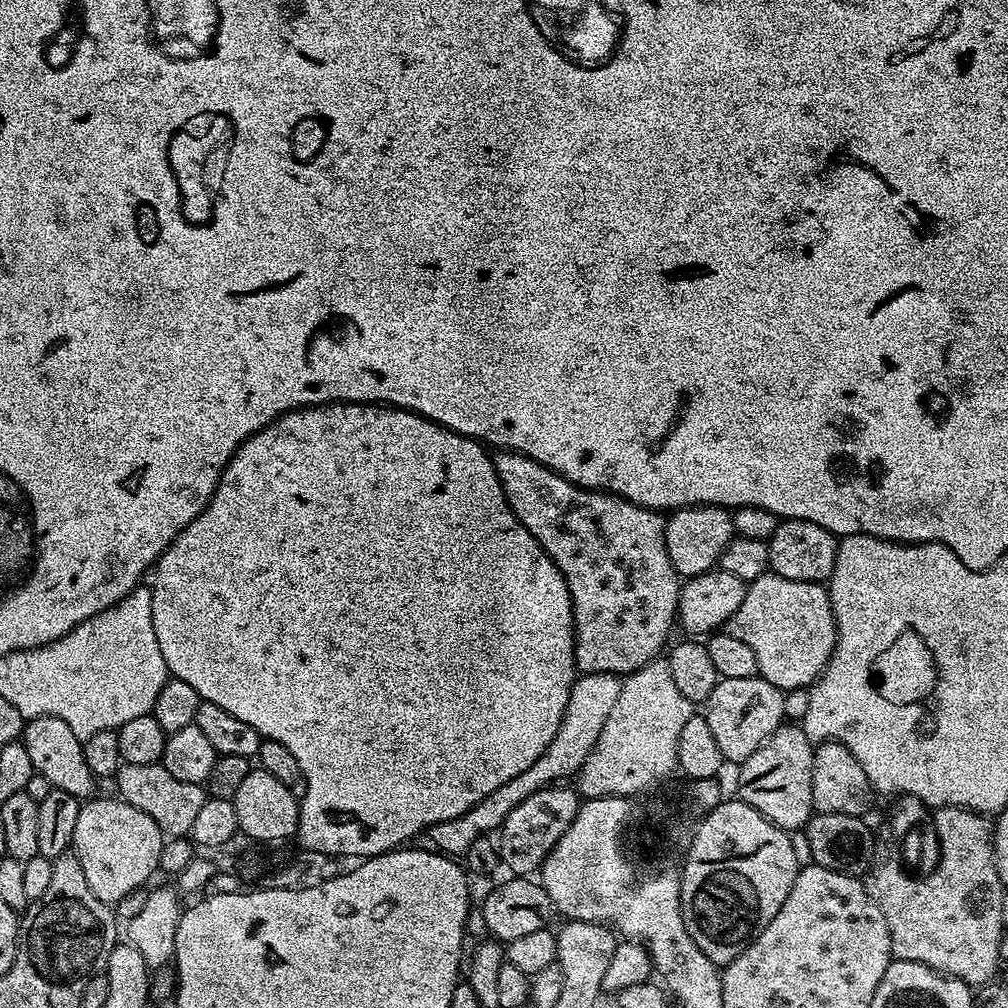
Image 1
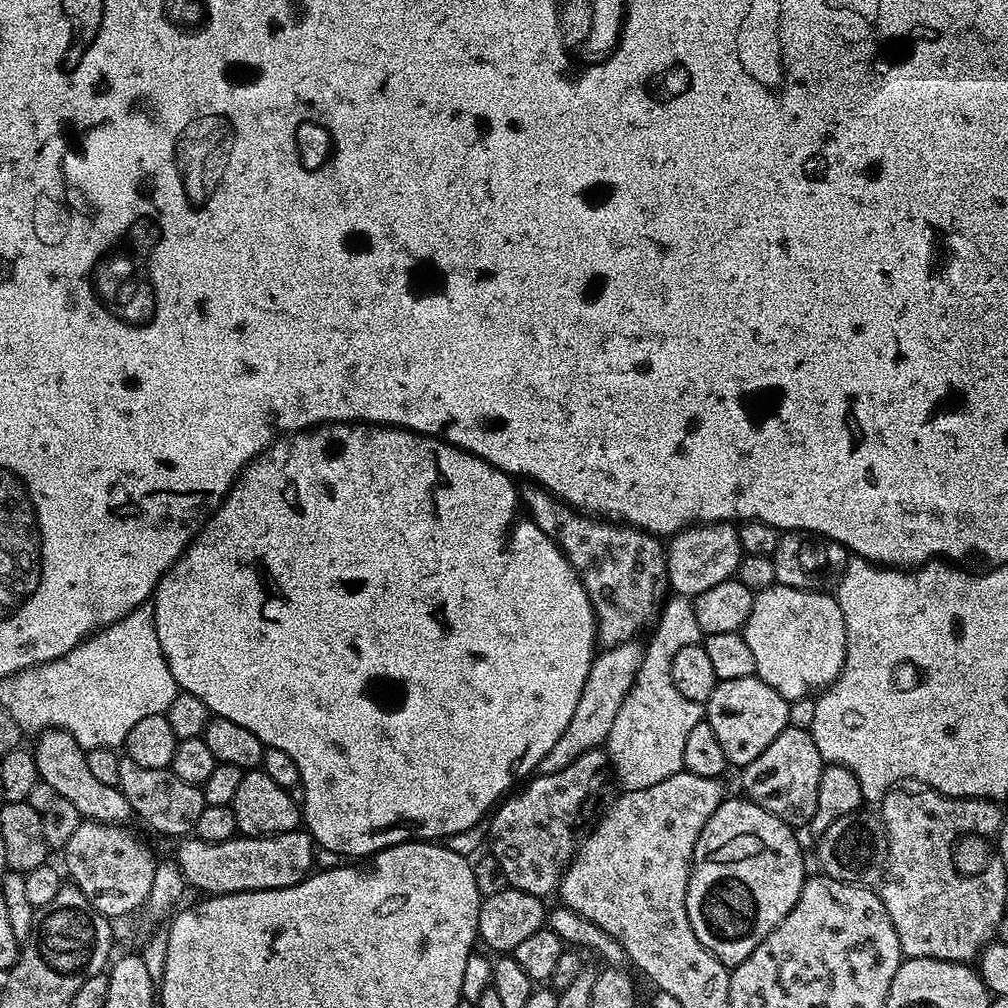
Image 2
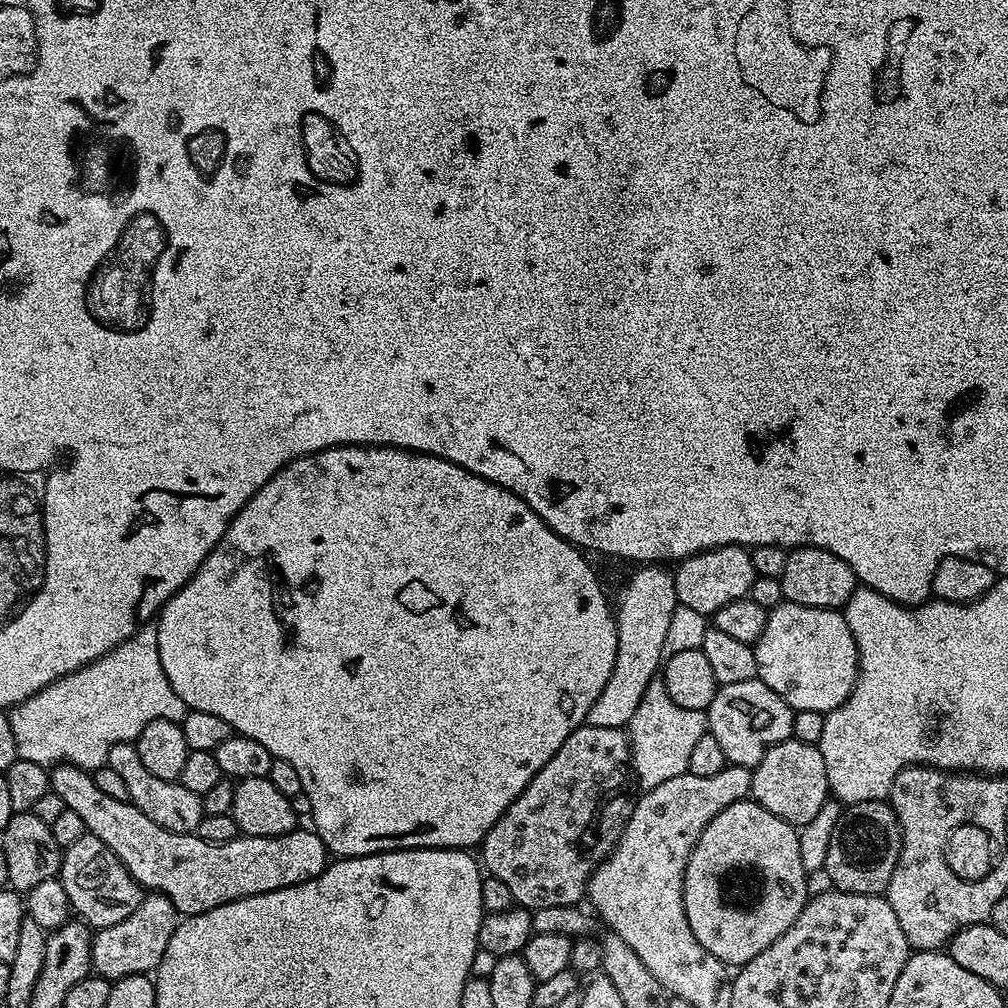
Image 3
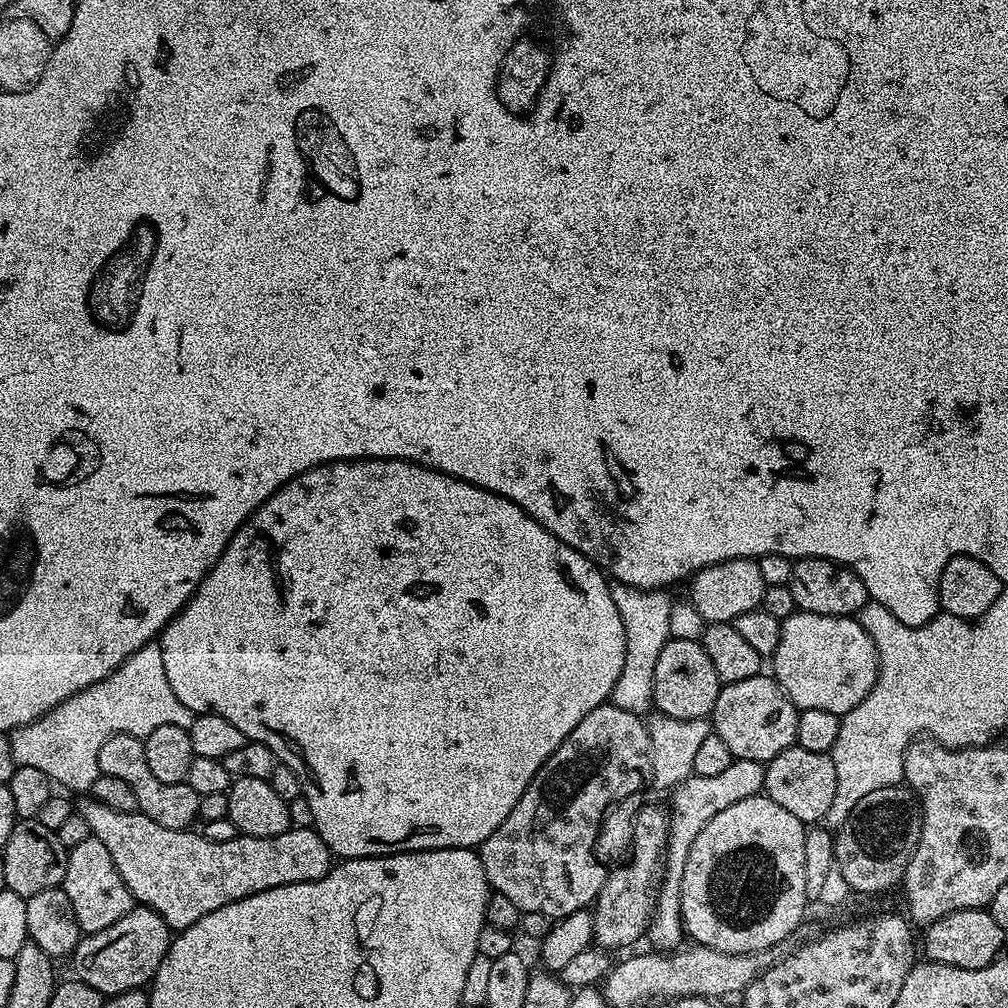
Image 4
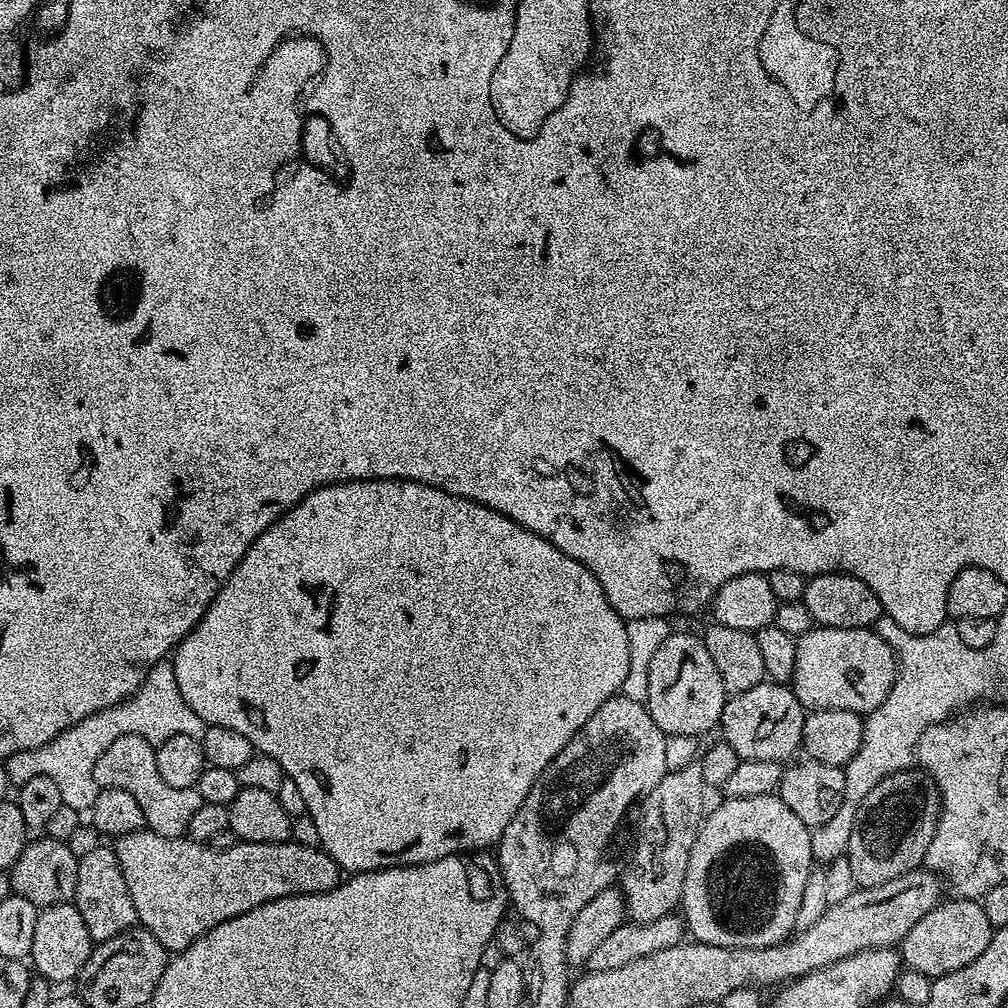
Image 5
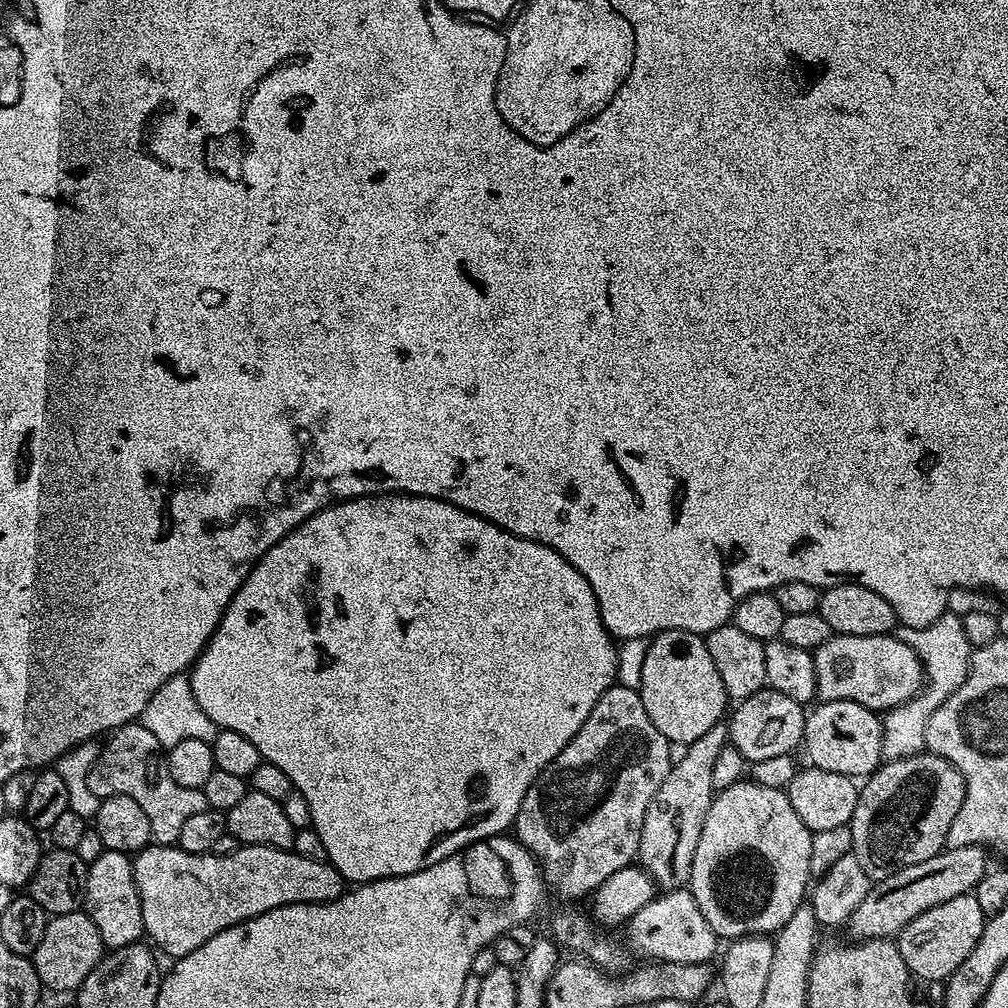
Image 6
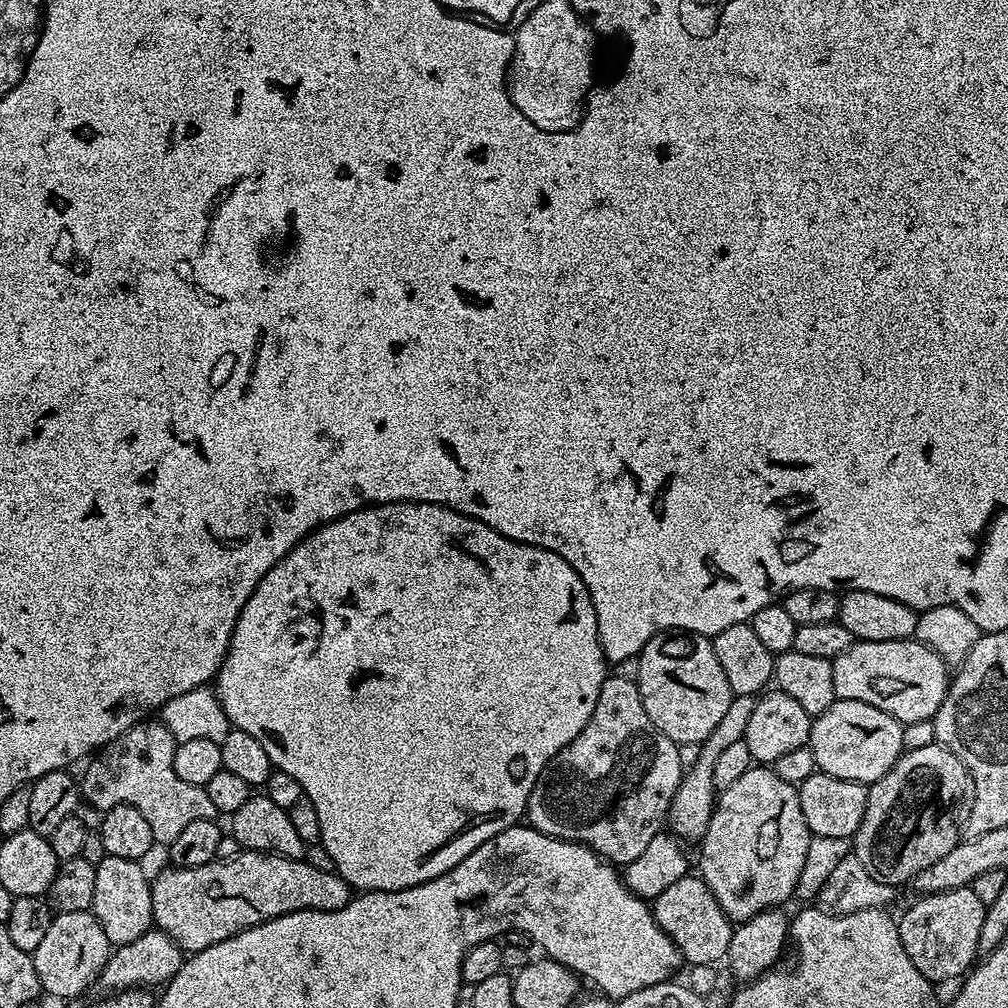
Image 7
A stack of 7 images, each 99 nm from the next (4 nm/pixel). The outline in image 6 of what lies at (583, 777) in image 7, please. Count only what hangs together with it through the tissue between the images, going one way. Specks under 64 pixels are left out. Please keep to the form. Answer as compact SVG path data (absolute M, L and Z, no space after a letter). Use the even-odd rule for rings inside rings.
M617 682L612 687L607 688L602 694L602 698L598 698L598 702L594 702L594 710L590 710L590 718L586 718L586 722L582 722L578 734L574 734L572 741L541 770L538 778L530 786L530 790L526 790L526 798L522 798L522 806L516 815L515 839L520 841L521 846L527 852L531 852L536 857L542 869L542 875L551 887L553 884L564 896L586 895L585 897L587 897L589 894L595 893L598 885L606 882L606 878L610 878L610 874L629 867L639 857L642 824L646 822L646 810L650 806L654 794L658 794L658 786L662 786L662 782L666 782L666 774L672 765L670 741L662 735L658 726L654 726L654 722L650 722L650 714L646 714L646 706L642 706L639 691L622 686Z

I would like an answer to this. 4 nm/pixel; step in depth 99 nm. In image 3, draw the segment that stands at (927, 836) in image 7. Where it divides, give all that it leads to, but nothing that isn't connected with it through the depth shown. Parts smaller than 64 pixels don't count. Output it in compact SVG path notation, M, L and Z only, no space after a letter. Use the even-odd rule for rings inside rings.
M887 799L850 804L841 811L834 834L830 834L823 868L829 872L833 889L879 896L887 893L903 845L900 818Z

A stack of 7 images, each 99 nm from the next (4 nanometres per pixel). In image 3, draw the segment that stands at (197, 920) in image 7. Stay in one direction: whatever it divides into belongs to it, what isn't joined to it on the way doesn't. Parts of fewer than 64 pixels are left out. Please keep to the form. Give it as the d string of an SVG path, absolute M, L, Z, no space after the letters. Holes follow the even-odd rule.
M58 764L50 772L50 790L62 798L66 808L74 810L78 818L82 818L85 829L109 848L111 852L126 866L126 870L140 884L140 887L153 892L160 892L170 902L174 902L177 913L181 917L197 916L206 910L214 910L220 904L229 904L247 896L257 896L273 892L279 888L289 888L314 879L322 874L330 863L328 847L315 830L297 830L281 836L246 836L237 835L235 840L221 844L208 844L201 836L171 832L158 822L150 822L142 810L138 810L128 800L109 798L103 790L94 786L92 772L73 764Z

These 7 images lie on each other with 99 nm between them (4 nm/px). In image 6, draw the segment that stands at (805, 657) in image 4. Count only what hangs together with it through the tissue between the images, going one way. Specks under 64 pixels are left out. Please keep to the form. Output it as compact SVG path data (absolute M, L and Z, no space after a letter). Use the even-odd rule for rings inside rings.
M834 634L814 649L816 695L821 701L849 700L883 714L920 695L925 683L924 667L916 651L894 634L842 636Z

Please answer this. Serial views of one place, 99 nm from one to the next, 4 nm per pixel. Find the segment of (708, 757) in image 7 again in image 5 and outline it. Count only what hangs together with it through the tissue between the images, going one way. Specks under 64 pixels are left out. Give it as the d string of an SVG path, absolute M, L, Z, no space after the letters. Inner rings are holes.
M693 762L665 772L662 782L643 797L639 805L640 833L636 836L636 849L632 852L628 869L622 872L622 891L629 921L649 924L663 916L673 915L680 908L690 850L694 850L696 835L700 833L700 825L706 815L704 792L706 785L702 766Z

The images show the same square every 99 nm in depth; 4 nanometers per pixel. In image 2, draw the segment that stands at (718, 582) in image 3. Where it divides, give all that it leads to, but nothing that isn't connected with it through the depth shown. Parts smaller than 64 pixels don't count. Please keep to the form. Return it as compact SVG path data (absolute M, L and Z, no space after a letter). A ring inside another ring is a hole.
M708 522L703 526L685 528L671 537L666 544L664 561L668 567L669 589L677 596L700 596L706 590L718 586L718 582L733 579L741 559L740 533L735 523Z

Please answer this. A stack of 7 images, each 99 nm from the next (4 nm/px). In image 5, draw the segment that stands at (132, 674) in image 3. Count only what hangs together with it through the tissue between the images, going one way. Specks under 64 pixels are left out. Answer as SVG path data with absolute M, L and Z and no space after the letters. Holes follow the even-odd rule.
M165 658L158 661L146 674L146 678L140 683L140 689L133 696L125 698L121 704L103 708L100 712L91 712L89 716L82 718L82 722L70 726L50 742L9 756L6 761L8 776L16 776L16 786L18 786L18 778L22 778L22 784L30 782L28 772L33 772L36 776L54 778L54 782L58 782L58 790L62 790L64 804L72 806L74 810L84 814L94 806L94 798L101 789L92 777L94 762L98 762L98 758L102 758L102 750L106 750L106 746L110 746L110 742L114 742L114 738L122 738L122 734L138 734L149 740L153 746L159 746L162 742L166 742L166 738L174 738L174 734L186 734L190 738L199 740L204 734L205 727L204 720L198 718L198 714L194 714L194 710L190 710L190 706L186 706L186 698L182 698L182 690L178 690L178 678L174 678L174 666L171 659Z

